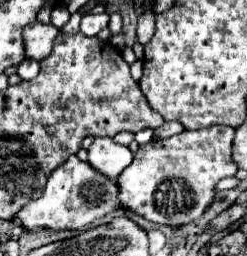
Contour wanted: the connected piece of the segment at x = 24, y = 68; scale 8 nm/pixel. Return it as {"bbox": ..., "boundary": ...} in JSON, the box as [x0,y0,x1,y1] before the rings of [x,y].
{"bbox":[17,59,39,79],"boundary":[[[25,59],[17,71],[17,75],[21,79],[33,79],[33,77],[37,77],[37,73],[39,73],[39,63],[35,59]]]}

